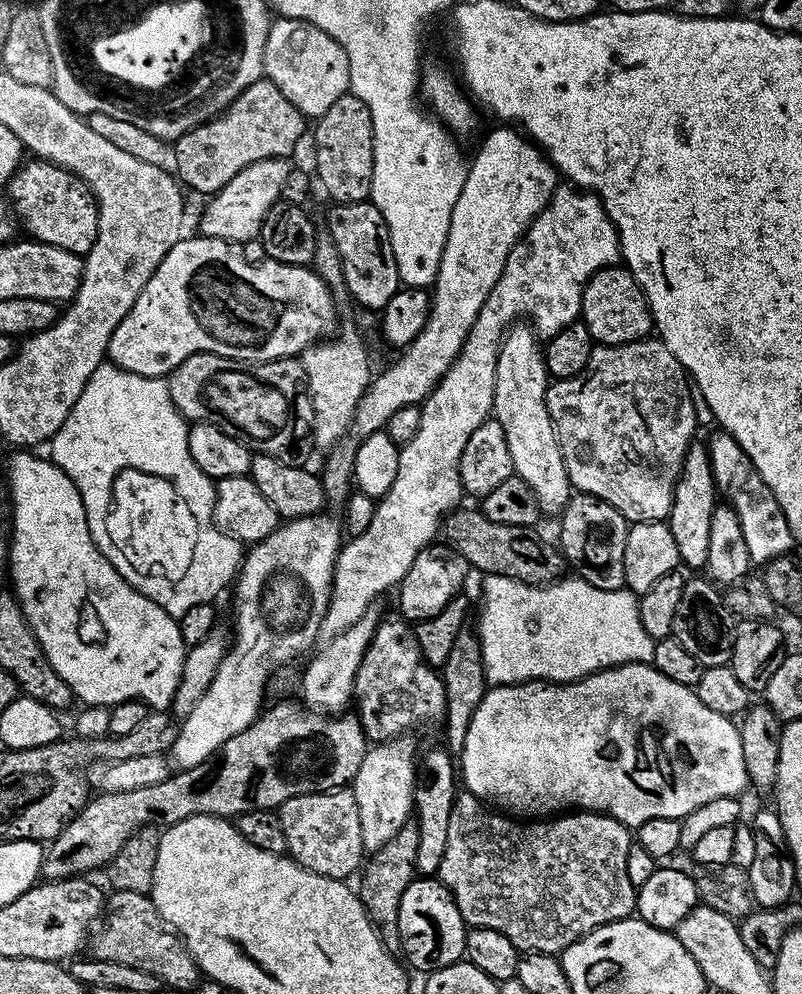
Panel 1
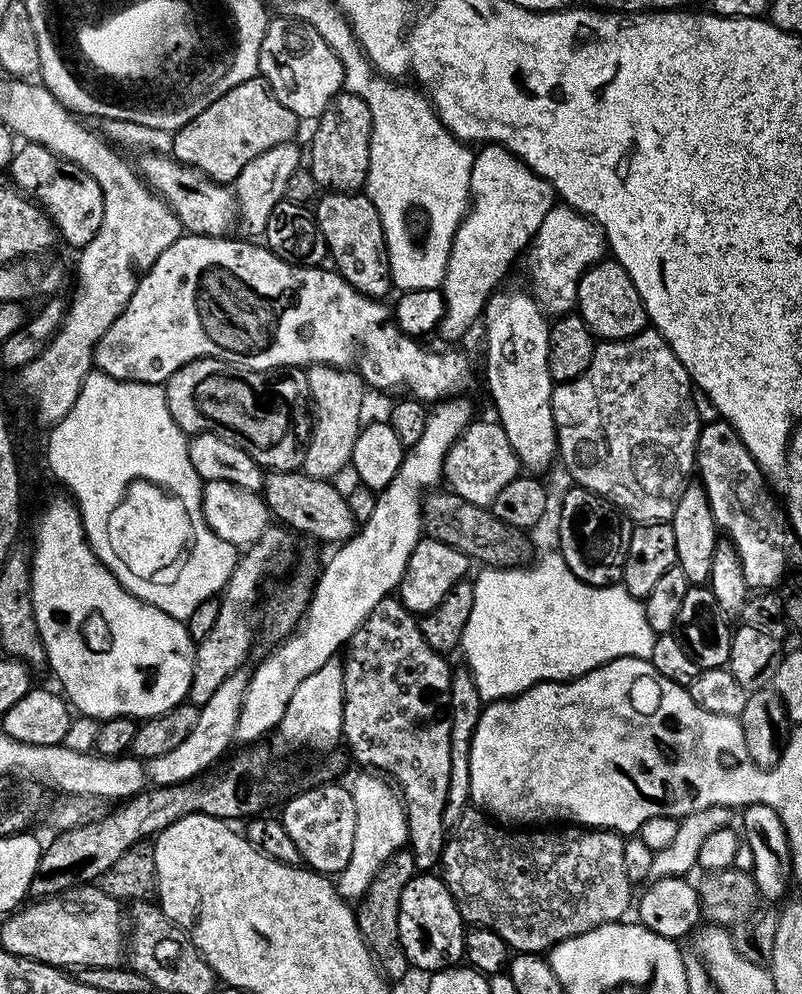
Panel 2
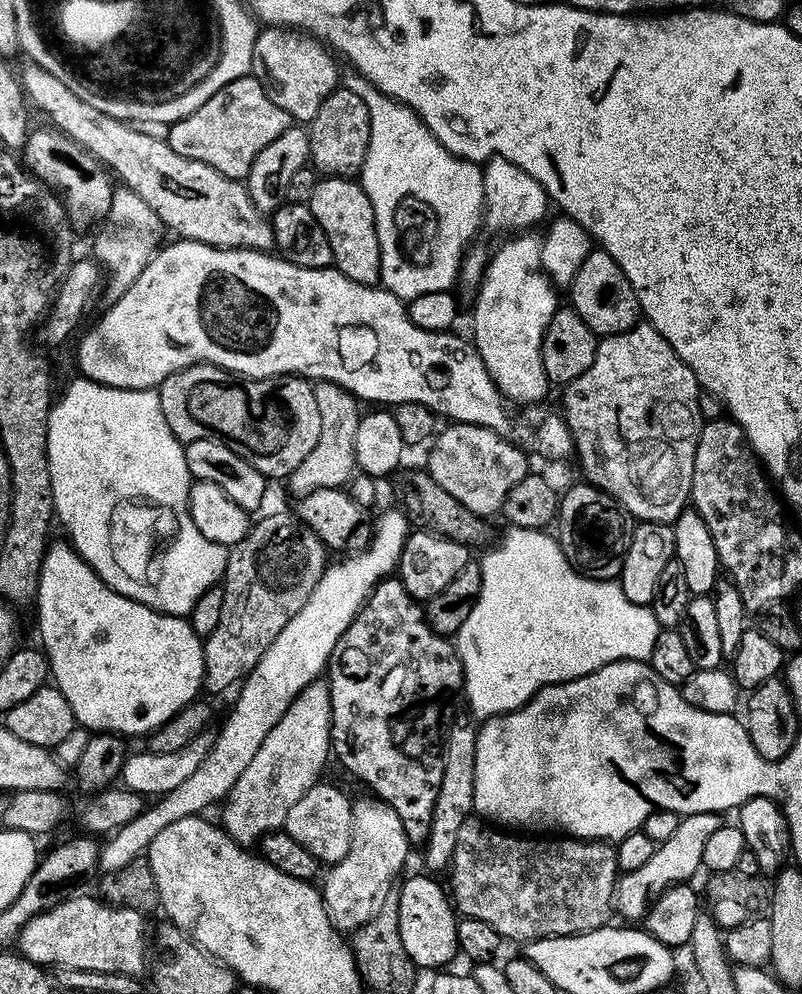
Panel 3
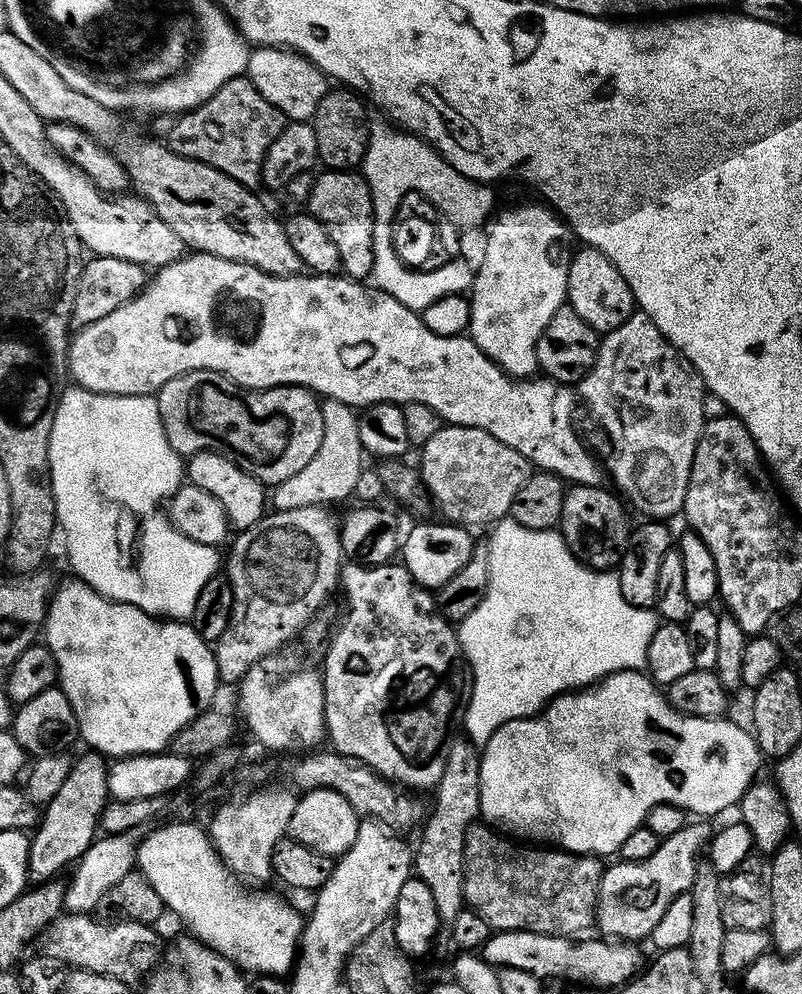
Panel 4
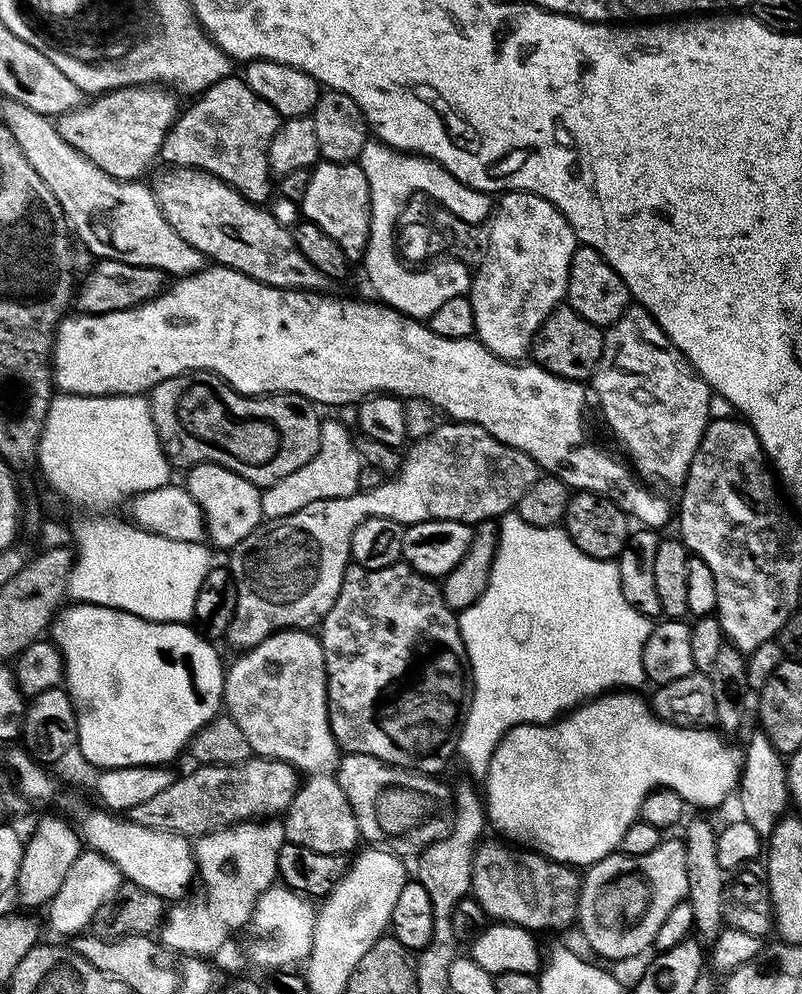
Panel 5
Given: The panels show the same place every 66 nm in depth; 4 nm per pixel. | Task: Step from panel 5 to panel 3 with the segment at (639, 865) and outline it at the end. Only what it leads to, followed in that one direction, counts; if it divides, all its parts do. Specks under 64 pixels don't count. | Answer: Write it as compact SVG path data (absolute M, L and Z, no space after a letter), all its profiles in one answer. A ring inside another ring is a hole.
M690 812L681 815L678 830L670 838L659 841L653 856L638 870L625 872L616 881L614 908L625 916L625 921L640 922L647 914L652 903L657 900L671 884L691 881L692 875L702 868L702 850L714 830L722 827L722 816L718 812Z

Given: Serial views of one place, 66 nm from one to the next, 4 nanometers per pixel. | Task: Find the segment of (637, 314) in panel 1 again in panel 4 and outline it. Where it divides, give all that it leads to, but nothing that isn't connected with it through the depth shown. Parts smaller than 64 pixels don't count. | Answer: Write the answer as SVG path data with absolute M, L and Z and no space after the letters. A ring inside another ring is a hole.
M580 246L577 249L572 261L567 261L566 264L567 307L575 310L582 322L590 322L590 326L598 334L622 326L622 322L626 322L626 318L630 318L634 311L632 291L630 286L626 286L626 278L618 274L618 266L614 266L614 262L610 262L610 258L606 258L606 254L602 254L597 248Z

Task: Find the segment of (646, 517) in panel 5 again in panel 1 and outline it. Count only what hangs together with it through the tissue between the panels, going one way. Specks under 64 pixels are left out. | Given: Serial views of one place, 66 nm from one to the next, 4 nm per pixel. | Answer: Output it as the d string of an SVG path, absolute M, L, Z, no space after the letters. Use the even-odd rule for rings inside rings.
M193 234L189 240L188 237L180 239L166 254L166 258L162 258L158 270L154 270L154 274L150 274L150 282L146 282L142 294L138 294L134 306L130 306L130 314L126 314L126 318L122 318L122 322L118 322L118 330L114 330L114 334L110 338L107 359L130 374L164 378L186 358L190 358L199 352L218 354L231 360L266 362L267 360L287 360L299 357L305 348L323 341L333 331L332 323L336 320L336 300L332 297L335 296L333 289L329 288L326 281L311 267L283 264L277 260L267 258L248 260L244 250L246 250L244 244L231 244L228 240L219 240L218 238L210 238L199 234Z

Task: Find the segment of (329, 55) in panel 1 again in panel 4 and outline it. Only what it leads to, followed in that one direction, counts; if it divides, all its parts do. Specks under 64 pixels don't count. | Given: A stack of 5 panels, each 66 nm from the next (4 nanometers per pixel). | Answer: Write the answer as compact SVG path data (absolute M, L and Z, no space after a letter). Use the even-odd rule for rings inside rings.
M256 46L248 54L248 71L246 79L289 121L311 121L314 110L318 110L318 102L328 93L330 87L329 77L325 76L318 66L314 66L290 48L265 48Z

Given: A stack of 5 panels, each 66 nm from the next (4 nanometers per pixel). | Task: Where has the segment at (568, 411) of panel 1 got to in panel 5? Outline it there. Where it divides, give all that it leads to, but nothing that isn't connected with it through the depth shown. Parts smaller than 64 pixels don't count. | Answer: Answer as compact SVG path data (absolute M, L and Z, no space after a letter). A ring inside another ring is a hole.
M630 306L613 324L607 325L602 358L590 381L591 387L596 391L596 400L600 403L600 412L609 430L624 447L623 455L633 473L649 486L665 484L673 490L679 489L688 477L690 462L702 442L702 434L710 419L708 411L712 408L714 393L695 366L680 353L674 342L670 342L668 335L644 308Z

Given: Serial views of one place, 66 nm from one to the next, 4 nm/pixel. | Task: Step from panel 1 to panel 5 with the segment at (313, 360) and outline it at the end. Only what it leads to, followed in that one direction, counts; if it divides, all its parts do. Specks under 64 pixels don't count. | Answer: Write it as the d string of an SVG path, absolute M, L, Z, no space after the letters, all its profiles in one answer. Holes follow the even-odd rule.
M321 419L320 449L314 454L314 458L310 458L306 466L294 470L292 474L286 474L286 478L274 482L269 488L261 491L265 517L270 520L286 518L302 510L302 506L310 506L310 502L326 498L346 498L354 494L360 487L358 474L361 467L362 461L356 449L353 433L348 433L347 426L340 420Z

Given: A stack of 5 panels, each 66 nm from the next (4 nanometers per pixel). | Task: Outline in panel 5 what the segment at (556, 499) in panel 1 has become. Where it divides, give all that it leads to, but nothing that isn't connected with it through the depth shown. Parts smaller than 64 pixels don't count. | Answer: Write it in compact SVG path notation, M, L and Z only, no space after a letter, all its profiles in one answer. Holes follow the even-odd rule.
M506 192L503 193L495 201L494 211L490 217L488 228L488 253L484 256L484 261L480 264L480 269L475 269L472 278L472 287L470 289L470 299L474 306L474 333L475 339L486 346L486 350L490 350L498 358L503 360L511 360L520 362L525 359L532 351L532 340L536 336L537 330L542 326L542 322L546 322L546 318L555 308L561 307L562 301L565 299L568 290L568 267L572 261L572 253L578 247L578 241L574 230L570 226L570 222L566 222L564 217L556 207L550 202L546 202L546 198L542 198L538 194L530 194L529 192Z

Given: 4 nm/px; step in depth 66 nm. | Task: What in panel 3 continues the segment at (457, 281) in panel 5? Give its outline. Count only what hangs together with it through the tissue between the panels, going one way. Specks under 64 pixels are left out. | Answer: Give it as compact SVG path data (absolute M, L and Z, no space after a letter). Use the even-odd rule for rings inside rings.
M351 75L345 80L343 77L343 87L354 90L354 94L366 102L366 110L370 110L370 146L358 179L370 198L370 206L374 206L382 254L380 284L405 302L422 294L434 294L434 290L447 292L452 283L457 283L466 249L473 243L476 231L481 231L485 219L481 165L450 154L450 150L430 134L418 113L379 92L366 77ZM400 192L424 196L424 200L436 204L436 212L444 216L444 224L440 224L440 248L436 248L436 260L432 260L428 268L412 268L412 264L404 264L400 252L396 252L396 240L392 240L392 204L400 200Z

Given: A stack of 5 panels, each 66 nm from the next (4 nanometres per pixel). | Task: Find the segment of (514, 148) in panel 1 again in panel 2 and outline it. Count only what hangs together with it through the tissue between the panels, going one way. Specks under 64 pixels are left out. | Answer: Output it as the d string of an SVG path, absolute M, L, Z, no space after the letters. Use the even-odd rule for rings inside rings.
M487 144L481 147L475 153L474 166L471 168L471 192L472 198L470 201L469 209L467 215L464 217L463 222L459 224L458 230L455 231L454 242L451 243L450 258L447 259L446 274L444 275L444 280L441 284L441 292L443 297L446 298L446 314L443 315L442 322L437 328L437 335L441 336L442 339L446 340L445 343L454 344L457 343L456 340L460 339L484 313L484 305L488 303L489 298L495 292L495 290L501 285L500 280L505 276L506 272L509 270L514 256L520 251L525 251L533 238L535 236L538 227L542 224L546 214L550 212L552 208L556 205L556 195L553 188L550 186L545 179L542 179L540 175L534 174L533 171L518 159L516 155L510 152L508 149L502 147L500 144Z

